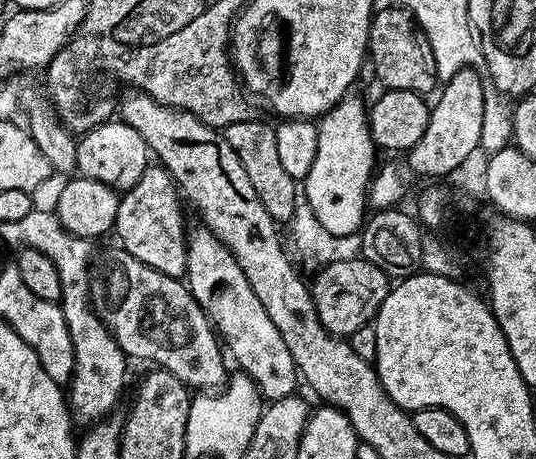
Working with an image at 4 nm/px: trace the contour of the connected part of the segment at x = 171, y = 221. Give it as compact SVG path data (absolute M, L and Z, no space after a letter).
M151 164L139 176L139 184L120 195L121 203L117 209L115 235L121 243L120 249L127 251L135 260L152 270L163 272L172 278L181 278L186 273L187 225L181 215L183 198L179 187L160 164Z

